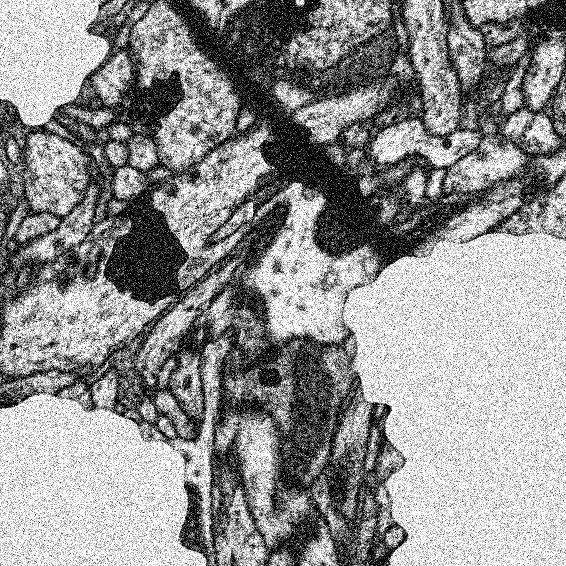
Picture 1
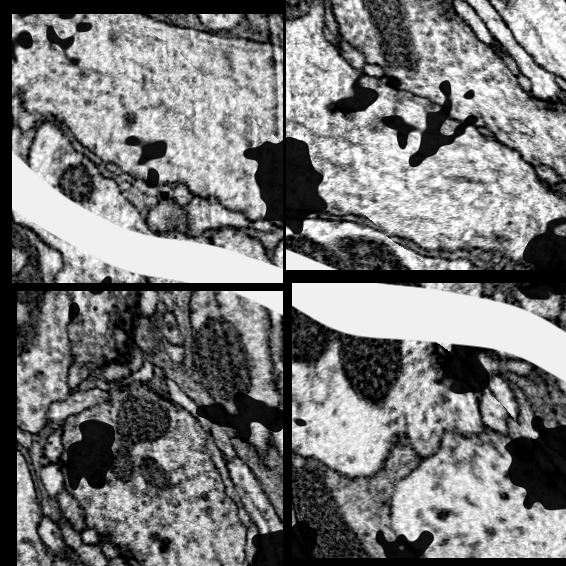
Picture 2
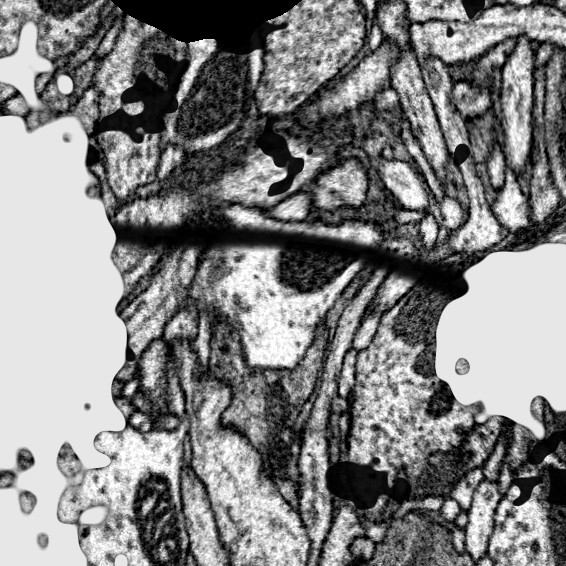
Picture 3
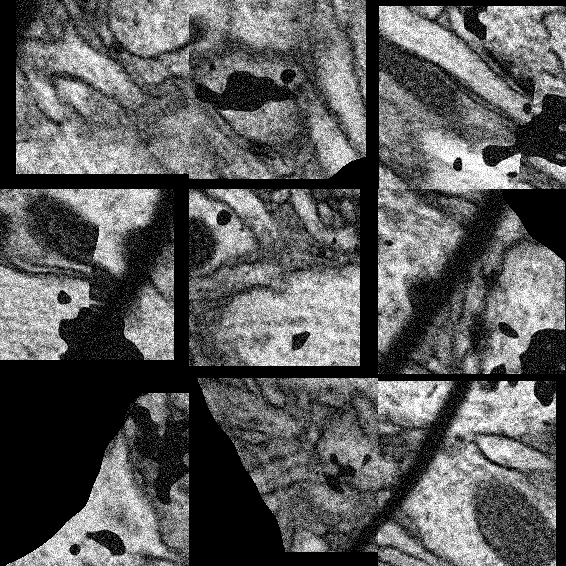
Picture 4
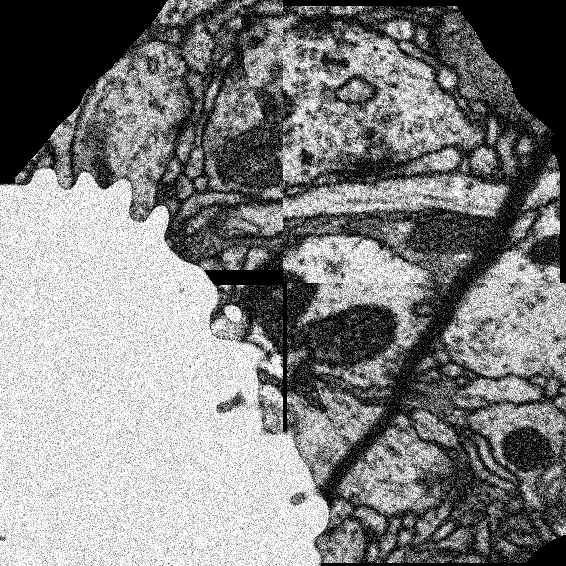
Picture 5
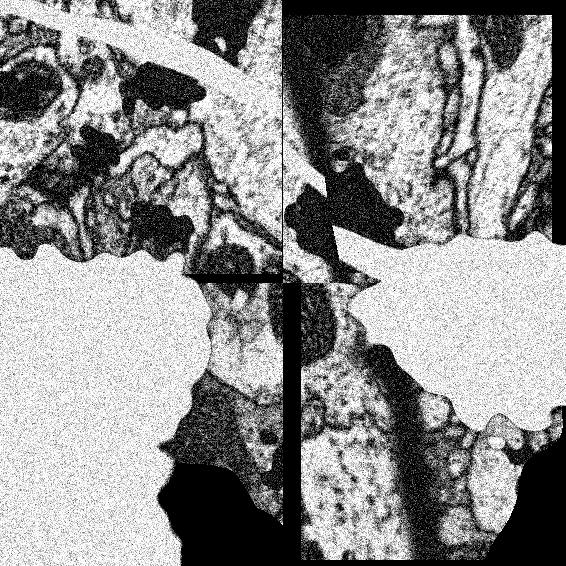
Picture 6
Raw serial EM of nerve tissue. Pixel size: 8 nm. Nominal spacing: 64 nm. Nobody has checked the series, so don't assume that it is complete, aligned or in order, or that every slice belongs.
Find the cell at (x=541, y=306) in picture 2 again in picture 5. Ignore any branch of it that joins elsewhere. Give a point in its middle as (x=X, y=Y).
(x=429, y=427)

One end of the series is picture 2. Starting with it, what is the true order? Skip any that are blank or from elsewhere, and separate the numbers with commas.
2, 6, 5, 4, 1, 3

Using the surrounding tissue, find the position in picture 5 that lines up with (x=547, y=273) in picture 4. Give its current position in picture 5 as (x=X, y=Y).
(x=150, y=57)

